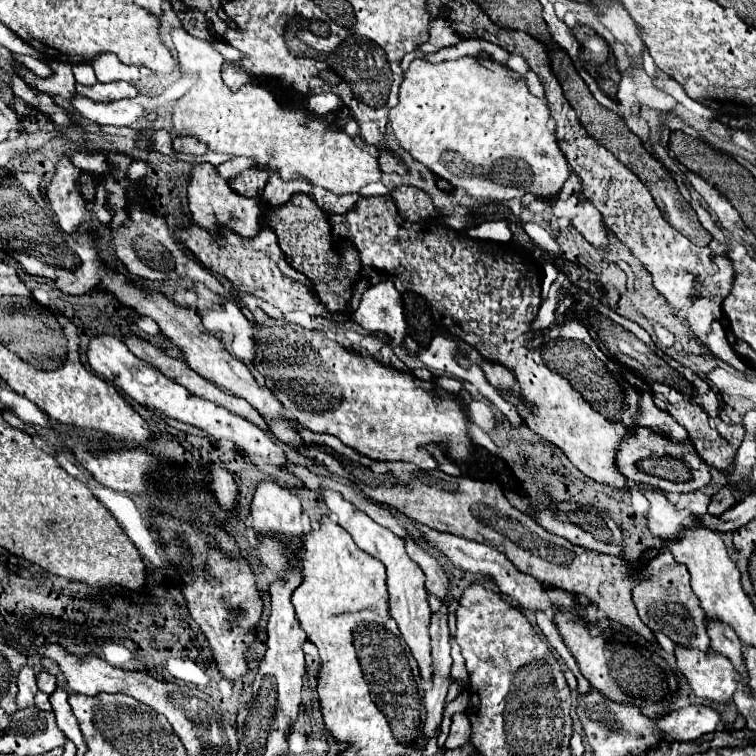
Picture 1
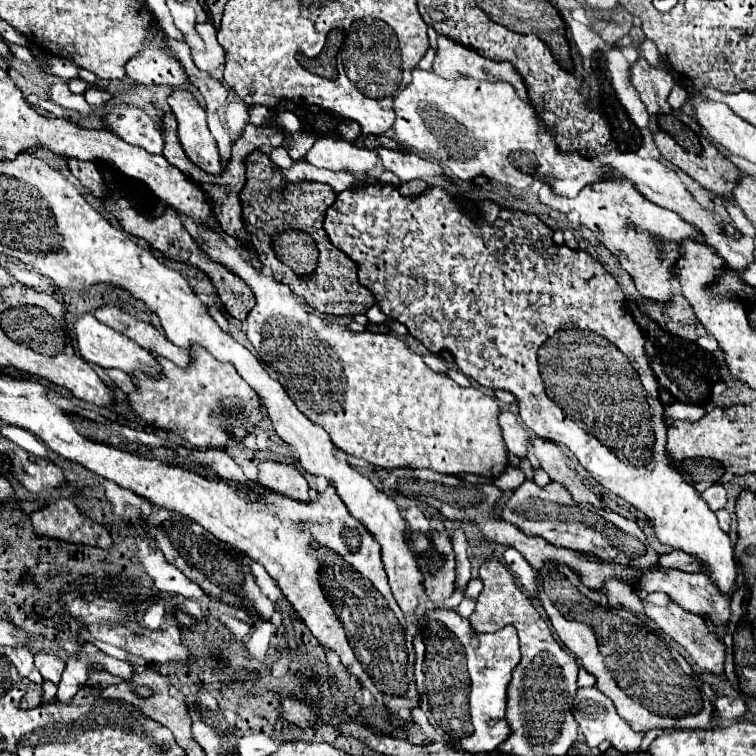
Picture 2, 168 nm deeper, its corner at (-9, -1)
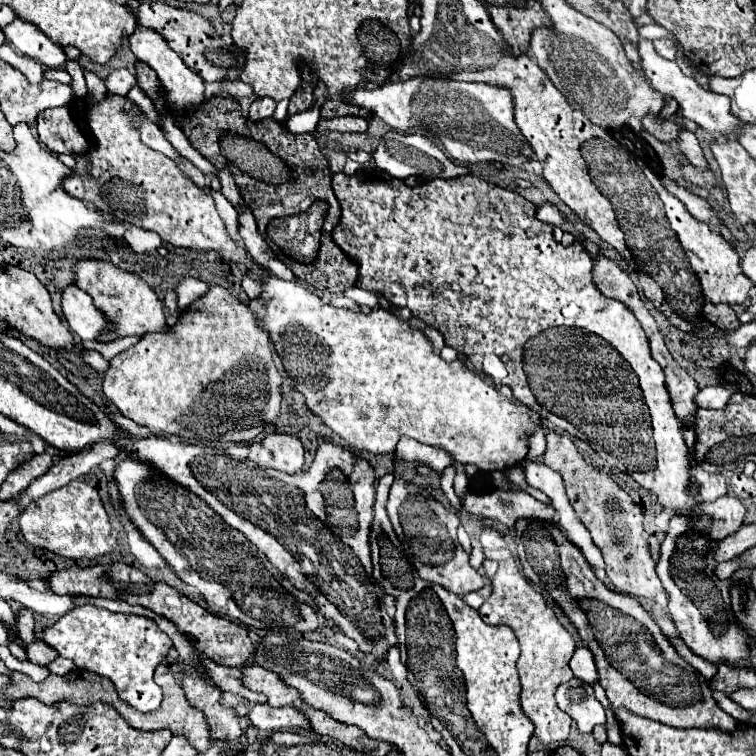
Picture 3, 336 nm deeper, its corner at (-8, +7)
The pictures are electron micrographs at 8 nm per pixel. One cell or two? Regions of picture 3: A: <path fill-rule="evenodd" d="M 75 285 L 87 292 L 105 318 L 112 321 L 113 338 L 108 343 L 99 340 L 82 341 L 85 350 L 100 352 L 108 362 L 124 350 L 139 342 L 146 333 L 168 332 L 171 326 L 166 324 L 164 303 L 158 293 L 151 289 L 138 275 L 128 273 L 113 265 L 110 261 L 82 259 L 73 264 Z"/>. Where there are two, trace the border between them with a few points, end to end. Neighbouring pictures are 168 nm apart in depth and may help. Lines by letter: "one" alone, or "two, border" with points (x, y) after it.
A: two, border (141, 336), (119, 335), (114, 337)

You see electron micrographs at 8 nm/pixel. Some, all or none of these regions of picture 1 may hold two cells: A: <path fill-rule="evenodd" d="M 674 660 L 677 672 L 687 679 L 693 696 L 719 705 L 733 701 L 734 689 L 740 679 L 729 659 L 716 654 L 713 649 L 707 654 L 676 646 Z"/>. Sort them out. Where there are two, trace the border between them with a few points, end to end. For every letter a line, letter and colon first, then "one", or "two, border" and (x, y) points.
A: one

